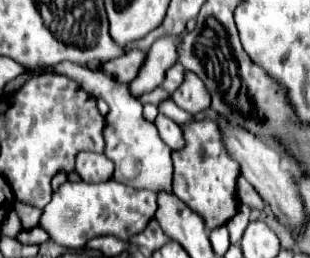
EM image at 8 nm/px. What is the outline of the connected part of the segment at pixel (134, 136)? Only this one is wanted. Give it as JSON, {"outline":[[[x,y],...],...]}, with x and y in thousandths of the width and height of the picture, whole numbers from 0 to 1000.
{"outline":[[[190,244],[184,260],[145,260],[165,283],[216,291],[248,314],[287,368],[332,384],[352,407],[345,484],[339,484],[339,601],[371,632],[371,702],[423,717],[435,733],[481,733],[500,748],[552,748],[558,702],[558,632],[552,632],[552,578],[526,554],[494,477],[461,461],[461,407],[416,360],[416,337],[384,322],[377,306],[352,298],[332,267],[281,267],[242,244]]]}

